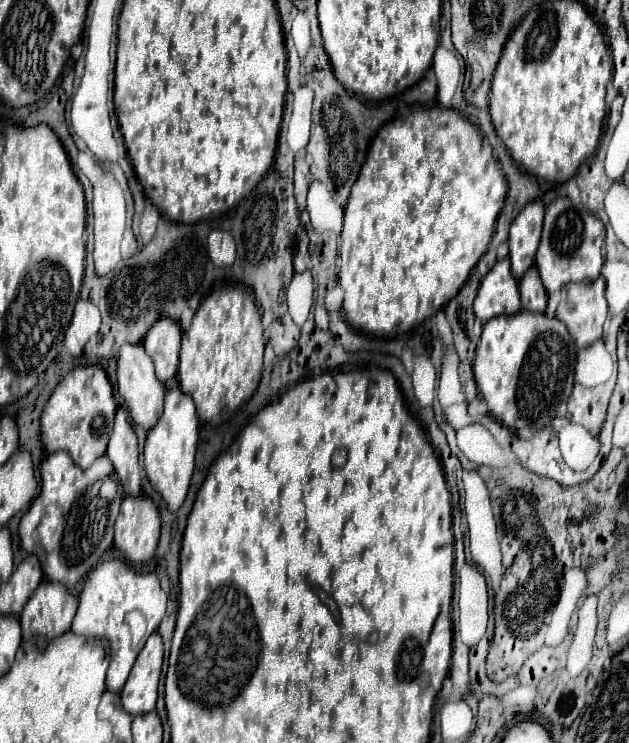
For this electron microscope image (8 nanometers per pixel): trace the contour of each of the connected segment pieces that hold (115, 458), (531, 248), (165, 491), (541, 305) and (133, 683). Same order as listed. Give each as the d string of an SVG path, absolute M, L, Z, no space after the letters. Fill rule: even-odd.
M118 408L114 430L106 448L106 456L114 464L116 474L120 476L124 494L140 496L140 464L138 464L138 438L134 426L124 408Z
M542 200L528 202L510 226L510 262L512 274L520 280L522 274L534 264L534 254L542 234L544 204Z
M178 386L166 390L164 412L154 428L150 428L144 444L144 468L152 486L162 494L170 510L178 510L186 498L190 478L194 472L194 454L198 444L198 414L190 394L182 392Z
M532 266L524 278L520 280L520 294L522 294L522 308L530 312L544 312L548 302L548 292L542 286L538 268Z
M154 632L142 652L136 658L136 664L128 676L128 682L122 692L122 706L132 716L148 714L156 708L158 680L162 672L162 638Z

